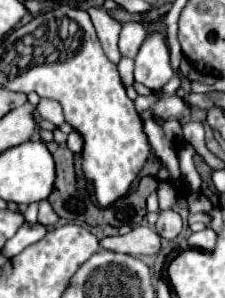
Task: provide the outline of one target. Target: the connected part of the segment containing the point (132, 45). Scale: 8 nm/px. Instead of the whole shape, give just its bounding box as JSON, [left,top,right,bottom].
[119,23,147,57]

